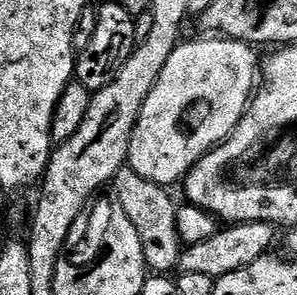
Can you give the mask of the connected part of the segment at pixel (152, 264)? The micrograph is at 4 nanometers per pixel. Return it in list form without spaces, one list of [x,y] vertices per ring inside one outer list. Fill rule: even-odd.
[[[129,166],[121,168],[112,181],[112,189],[118,195],[117,207],[128,214],[128,222],[136,226],[136,234],[140,234],[140,242],[144,246],[144,258],[147,269],[154,274],[170,274],[182,263],[184,243],[178,233],[179,205],[169,196],[167,189],[161,184],[152,182],[140,174],[136,174]]]

